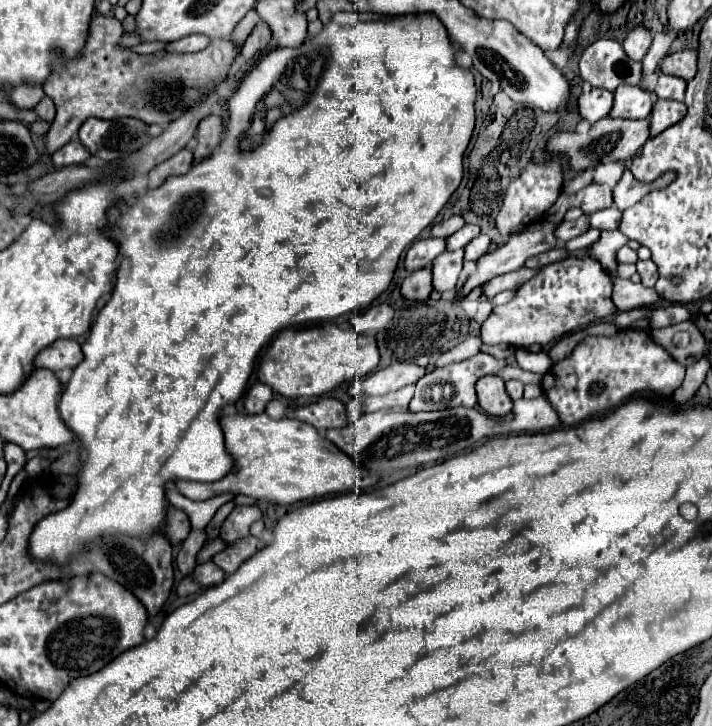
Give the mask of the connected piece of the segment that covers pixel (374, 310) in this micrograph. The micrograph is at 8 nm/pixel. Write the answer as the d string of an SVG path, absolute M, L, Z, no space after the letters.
M376 304L376 306L370 306L368 310L360 312L360 314L354 314L350 318L350 322L358 332L382 330L392 320L392 316L394 316L394 310L388 304Z

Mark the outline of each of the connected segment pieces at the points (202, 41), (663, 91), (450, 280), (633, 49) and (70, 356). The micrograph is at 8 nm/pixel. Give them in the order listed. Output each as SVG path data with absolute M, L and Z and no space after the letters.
M194 34L194 36L188 36L188 38L166 44L162 52L168 52L168 54L192 54L192 52L204 50L208 46L208 42L210 42L210 38Z
M660 74L654 94L658 98L670 98L670 100L678 100L680 102L680 100L684 100L684 90L686 90L686 80L678 78L678 76Z
M446 250L444 254L440 254L432 262L432 272L434 272L432 286L434 286L434 290L448 292L448 290L456 288L456 282L458 282L460 270L462 270L462 256L464 256L462 250L458 250L458 252Z
M636 26L626 34L622 48L632 60L642 60L644 54L648 52L650 44L652 44L652 32L644 26Z
M72 338L52 342L52 346L44 348L42 354L34 358L34 366L48 368L52 372L58 372L62 368L74 368L80 362L82 362L82 350L80 344Z

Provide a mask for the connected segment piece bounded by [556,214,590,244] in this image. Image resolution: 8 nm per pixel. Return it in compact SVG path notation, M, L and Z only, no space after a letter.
M584 214L584 216L582 216L580 220L576 220L576 222L568 222L568 220L560 222L560 226L556 228L556 236L558 236L560 244L564 244L564 242L568 242L568 240L580 236L580 234L584 234L586 230L590 230L590 224L588 224L588 216Z

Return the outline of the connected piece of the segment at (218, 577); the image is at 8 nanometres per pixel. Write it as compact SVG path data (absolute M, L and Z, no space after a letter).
M212 562L198 564L190 576L192 576L200 586L204 586L204 588L214 586L214 584L220 584L220 582L224 580L224 572L222 572L222 570L216 570L216 566L212 566Z

